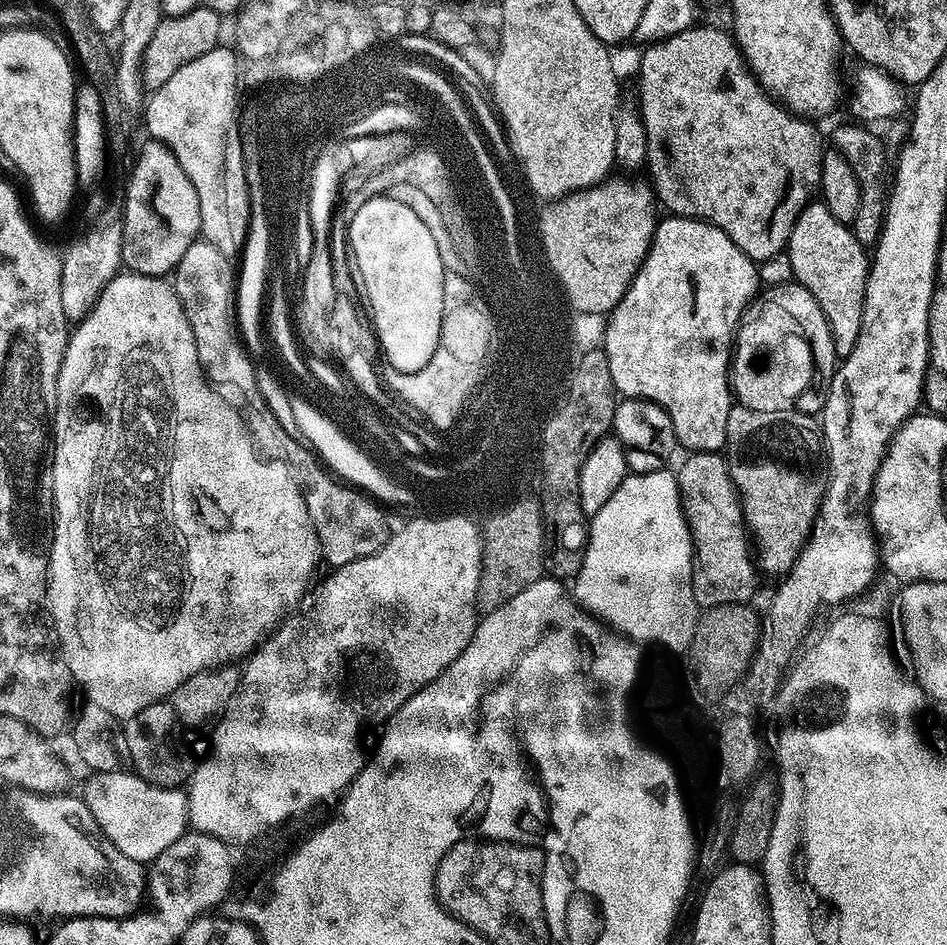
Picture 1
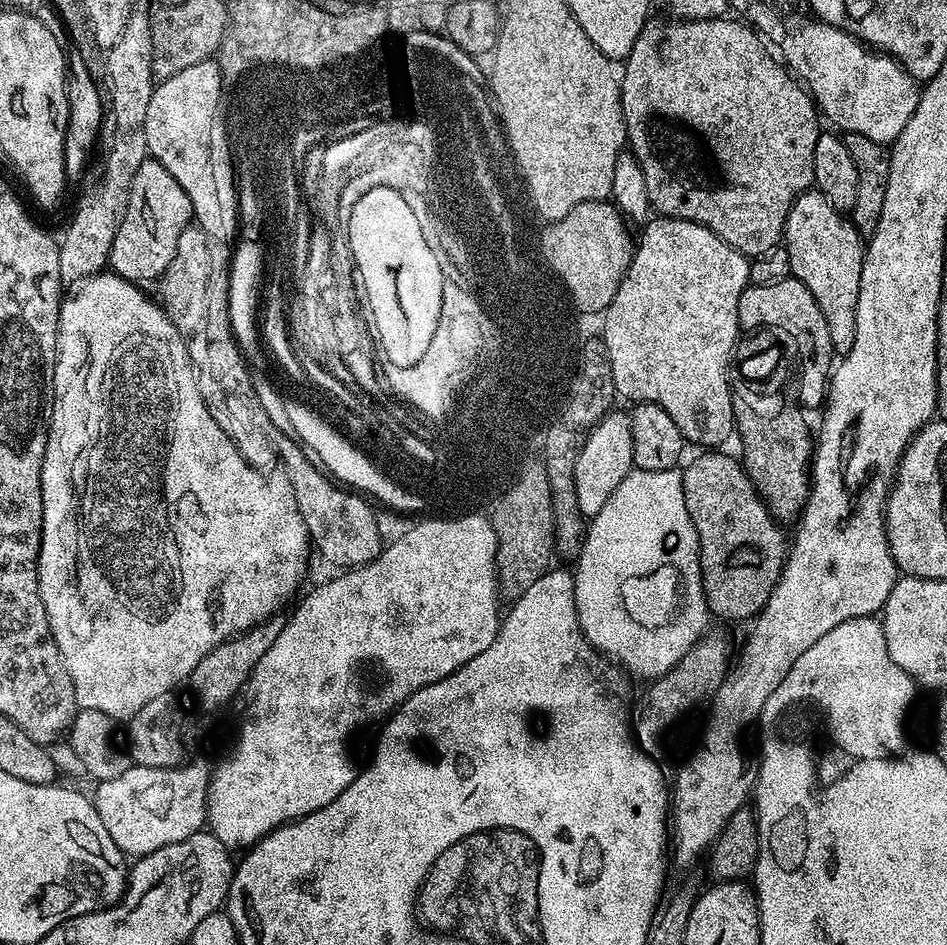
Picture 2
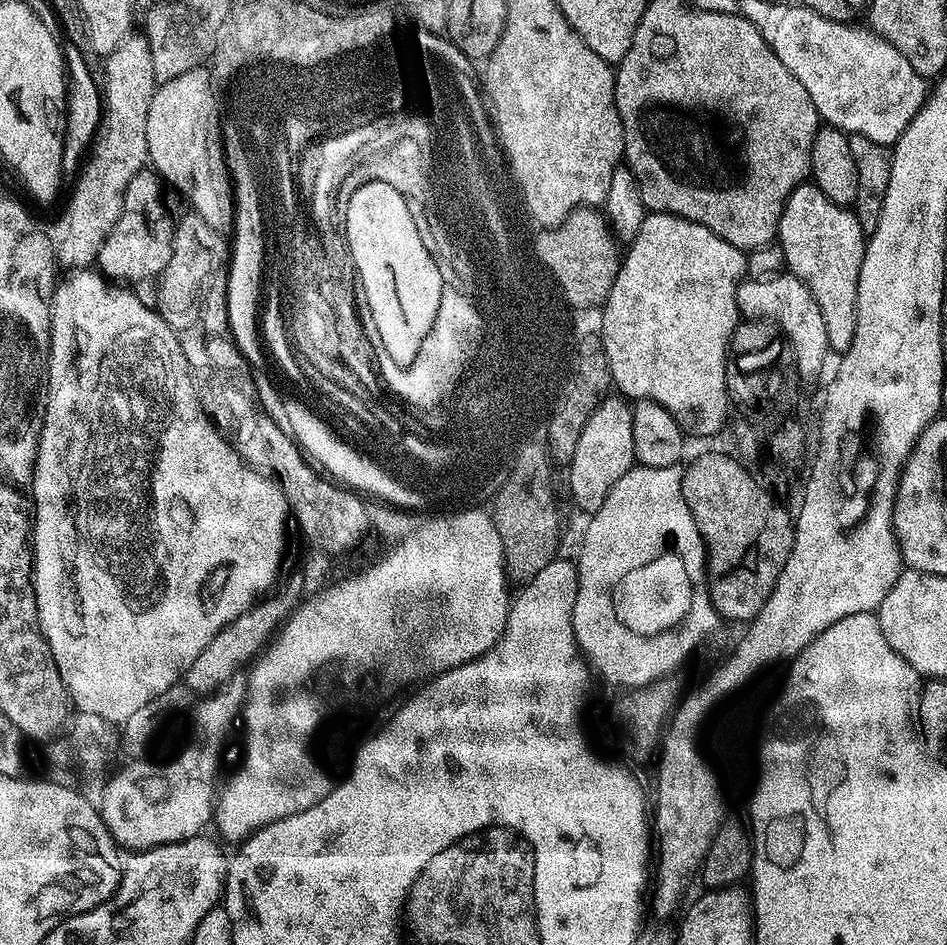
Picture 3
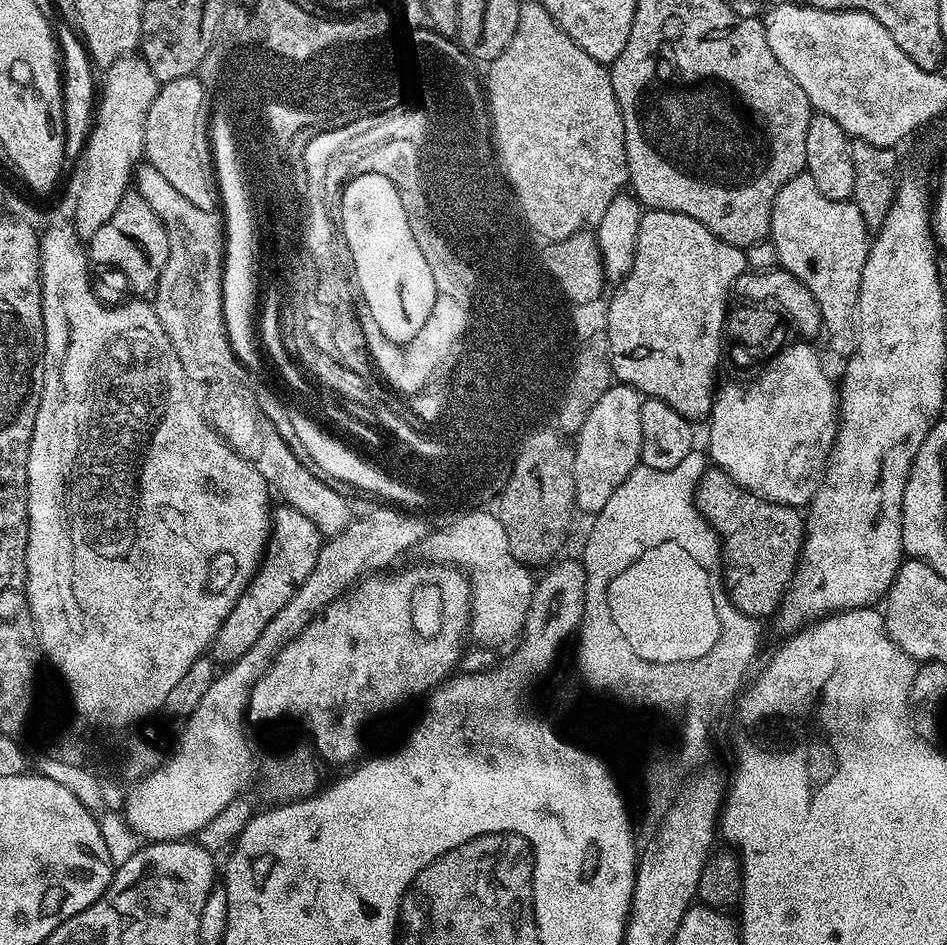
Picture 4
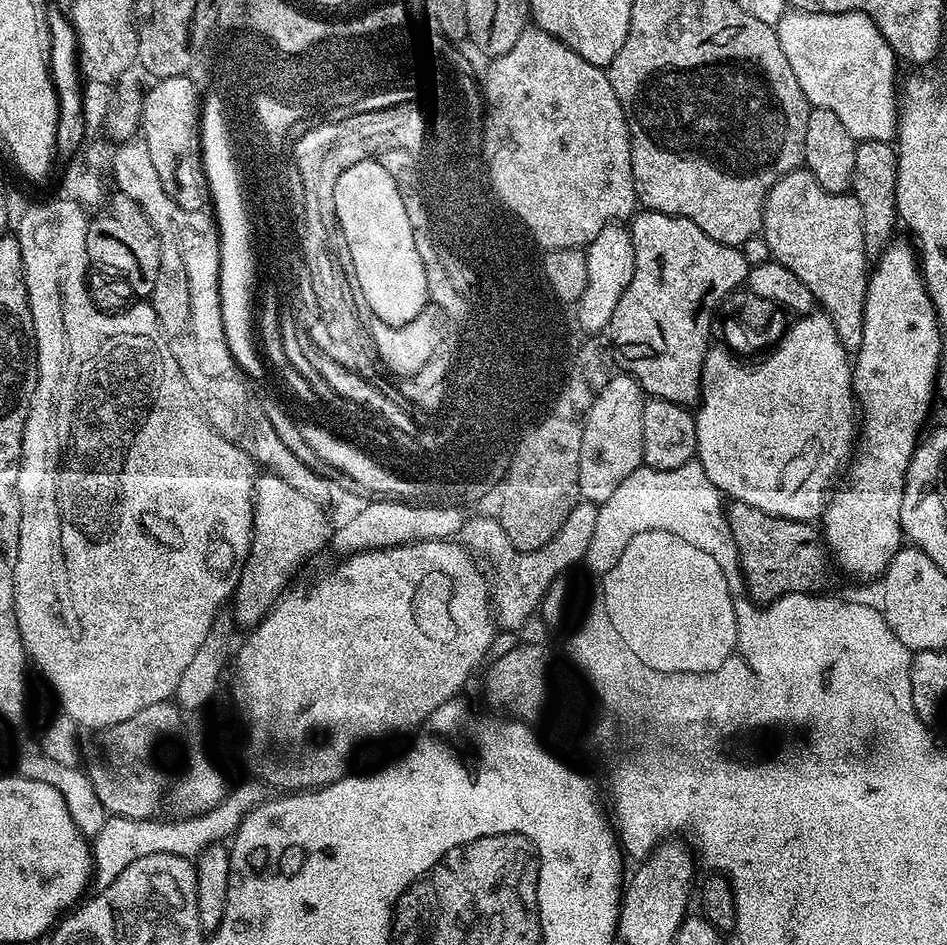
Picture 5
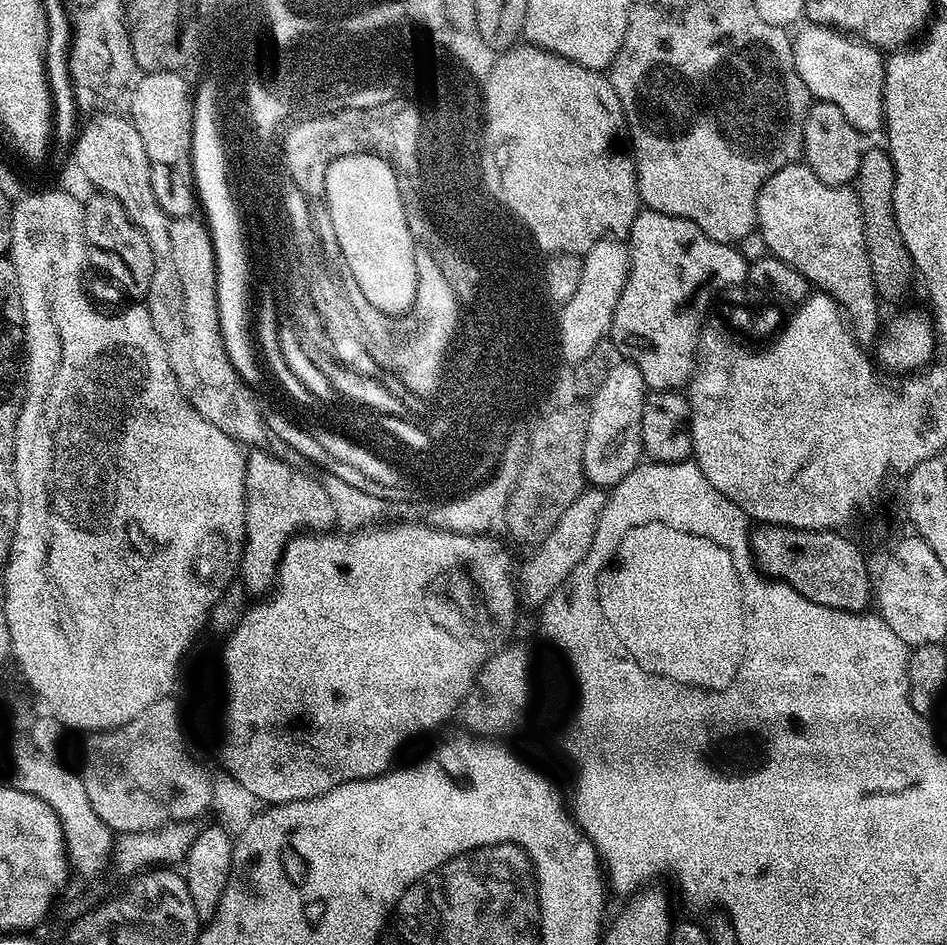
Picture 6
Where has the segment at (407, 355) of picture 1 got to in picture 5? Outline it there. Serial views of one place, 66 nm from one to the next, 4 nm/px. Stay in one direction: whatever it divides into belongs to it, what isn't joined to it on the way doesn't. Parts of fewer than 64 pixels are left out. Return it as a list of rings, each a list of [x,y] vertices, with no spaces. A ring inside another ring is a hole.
[[[379,160],[358,161],[337,178],[332,211],[340,223],[356,286],[368,303],[369,313],[394,327],[418,318],[428,304],[426,270],[414,246],[414,230],[410,230],[402,194]]]

